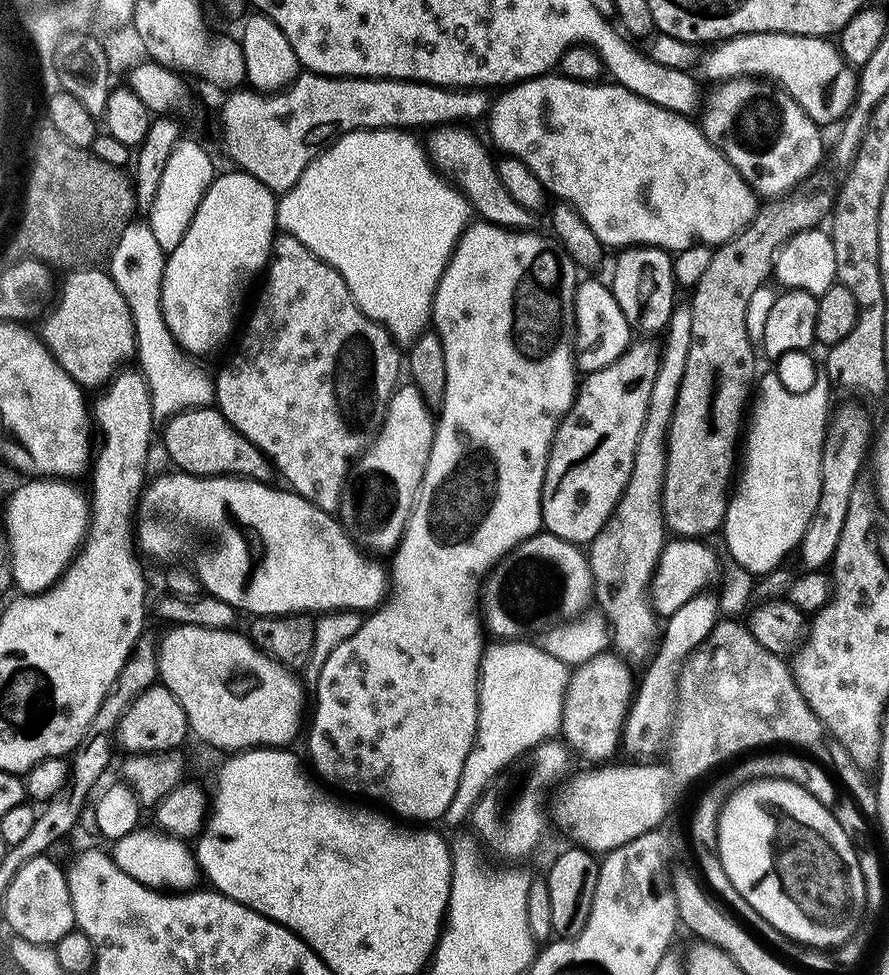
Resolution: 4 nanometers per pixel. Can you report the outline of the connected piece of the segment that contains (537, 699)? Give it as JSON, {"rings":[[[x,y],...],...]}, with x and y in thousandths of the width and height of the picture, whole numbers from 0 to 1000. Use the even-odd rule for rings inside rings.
{"rings":[[[593,655],[584,656],[562,656],[561,658],[550,659],[544,666],[544,673],[540,676],[540,711],[538,712],[538,743],[535,745],[535,760],[533,761],[529,773],[524,777],[524,784],[520,786],[520,798],[515,798],[515,808],[511,814],[511,818],[506,818],[506,827],[502,831],[502,835],[497,839],[498,844],[517,845],[528,840],[531,829],[537,821],[544,815],[550,807],[549,800],[553,800],[567,787],[579,785],[589,772],[597,770],[598,767],[605,766],[612,760],[620,760],[622,756],[629,752],[630,742],[632,741],[632,728],[634,727],[634,713],[637,712],[637,704],[639,703],[639,694],[641,692],[640,682],[633,681],[628,675],[616,671],[614,667],[609,665],[606,659],[593,661]]]}

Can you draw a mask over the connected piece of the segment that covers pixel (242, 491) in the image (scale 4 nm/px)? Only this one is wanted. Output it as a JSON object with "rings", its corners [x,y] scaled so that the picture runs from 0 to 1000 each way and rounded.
{"rings":[[[201,482],[186,483],[171,491],[165,493],[164,499],[159,504],[151,526],[151,554],[156,565],[163,571],[166,569],[169,573],[184,578],[183,581],[197,579],[205,575],[202,573],[216,574],[214,586],[225,598],[226,604],[233,610],[250,613],[250,617],[254,617],[259,623],[264,624],[267,629],[280,628],[280,633],[283,634],[290,632],[326,632],[330,630],[363,630],[379,628],[382,625],[414,630],[432,618],[434,608],[439,603],[439,591],[433,579],[431,583],[423,575],[426,573],[420,572],[413,565],[407,564],[405,559],[391,549],[381,532],[375,531],[355,517],[350,517],[345,511],[335,508],[334,505],[327,503],[318,505],[315,501],[305,501],[307,498],[305,495],[277,492],[269,488],[215,488],[213,484]]]}

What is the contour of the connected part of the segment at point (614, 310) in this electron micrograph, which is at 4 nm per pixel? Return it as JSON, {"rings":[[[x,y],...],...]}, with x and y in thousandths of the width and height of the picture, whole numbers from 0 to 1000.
{"rings":[[[657,287],[647,292],[648,297],[648,344],[646,352],[650,362],[650,377],[654,383],[672,382],[691,372],[706,354],[712,352],[713,338],[695,314],[687,294],[675,287]]]}

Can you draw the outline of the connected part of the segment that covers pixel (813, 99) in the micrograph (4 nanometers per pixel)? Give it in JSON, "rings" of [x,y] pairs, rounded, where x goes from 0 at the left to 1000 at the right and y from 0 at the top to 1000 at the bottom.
{"rings":[[[845,33],[838,37],[820,37],[817,41],[802,44],[796,54],[790,57],[792,74],[801,84],[828,82],[832,78],[858,80],[881,93],[889,95],[893,105],[907,113],[917,127],[930,129],[948,124],[958,107],[963,104],[965,74],[960,67],[952,65],[944,48],[935,40],[925,37],[899,37],[898,35],[875,35],[874,33]]]}

